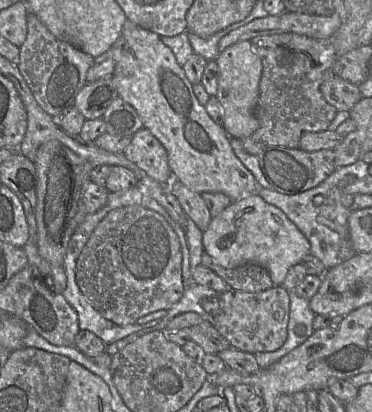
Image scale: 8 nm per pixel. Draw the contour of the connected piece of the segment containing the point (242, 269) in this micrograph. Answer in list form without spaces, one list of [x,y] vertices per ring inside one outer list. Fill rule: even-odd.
[[[204,252],[201,265],[215,272],[233,290],[254,293],[274,287],[269,272],[257,264],[245,264],[237,268],[227,269],[215,263],[212,257]]]

